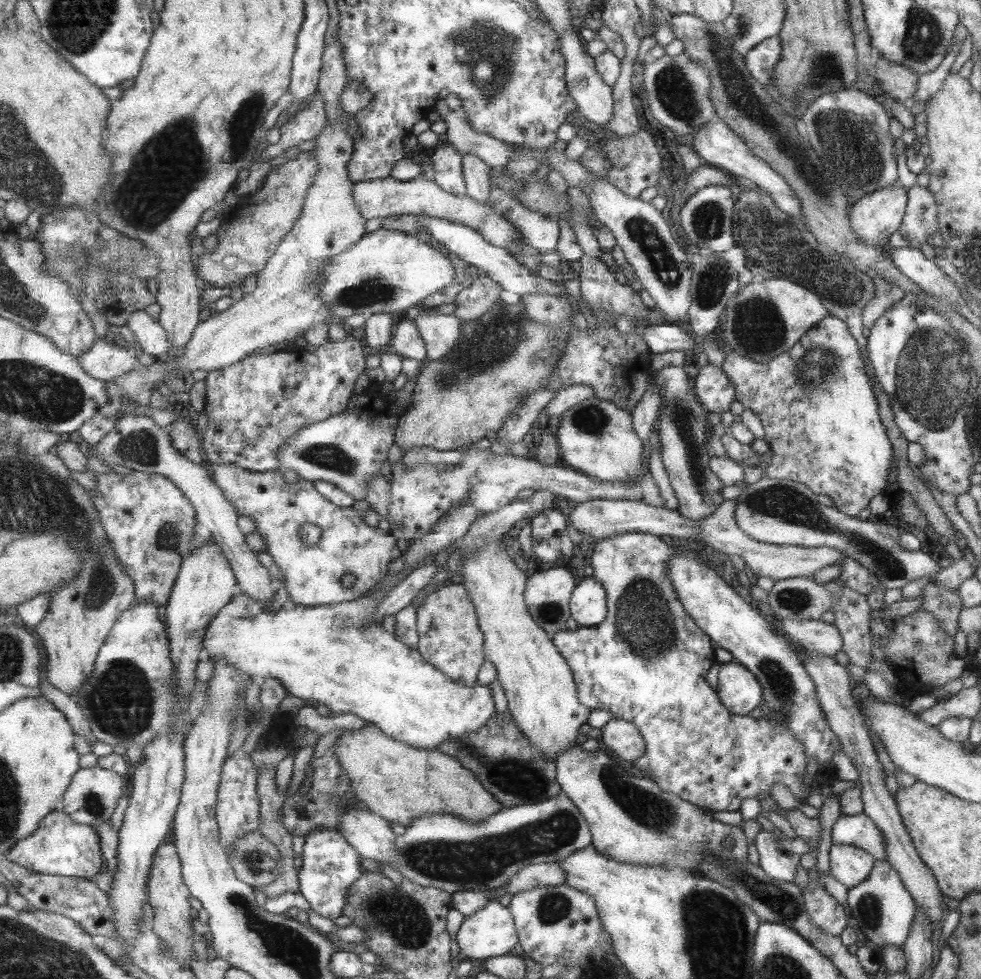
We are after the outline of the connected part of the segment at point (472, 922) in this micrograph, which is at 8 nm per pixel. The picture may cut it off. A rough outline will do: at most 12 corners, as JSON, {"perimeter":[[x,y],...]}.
{"perimeter":[[493,897],[456,934],[465,958],[520,951],[512,909]]}

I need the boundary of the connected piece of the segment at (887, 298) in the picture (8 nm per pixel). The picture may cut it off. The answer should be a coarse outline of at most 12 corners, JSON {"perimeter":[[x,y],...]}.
{"perimeter":[[872,268],[874,295],[862,308],[863,328],[905,294],[883,280]]}

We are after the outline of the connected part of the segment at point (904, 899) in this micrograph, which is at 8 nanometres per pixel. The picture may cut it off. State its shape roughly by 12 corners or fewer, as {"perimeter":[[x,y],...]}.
{"perimeter":[[875,861],[848,889],[865,938],[901,948],[917,909],[896,869]]}

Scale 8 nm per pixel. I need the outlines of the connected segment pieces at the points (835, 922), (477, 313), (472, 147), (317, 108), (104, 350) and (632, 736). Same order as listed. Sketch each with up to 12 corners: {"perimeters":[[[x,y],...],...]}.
{"perimeters":[[[809,881],[801,890],[812,923],[840,935],[845,910]],[[481,268],[475,288],[457,296],[462,322],[501,302],[501,284]],[[439,101],[447,142],[491,168],[506,168],[514,150],[472,128],[464,110]],[[318,93],[308,108],[279,126],[277,144],[262,161],[283,157],[289,148],[315,141],[327,122],[327,105]],[[98,338],[78,356],[85,372],[114,382],[128,373],[142,351]],[[611,719],[601,747],[635,762],[646,742],[635,724]]]}

